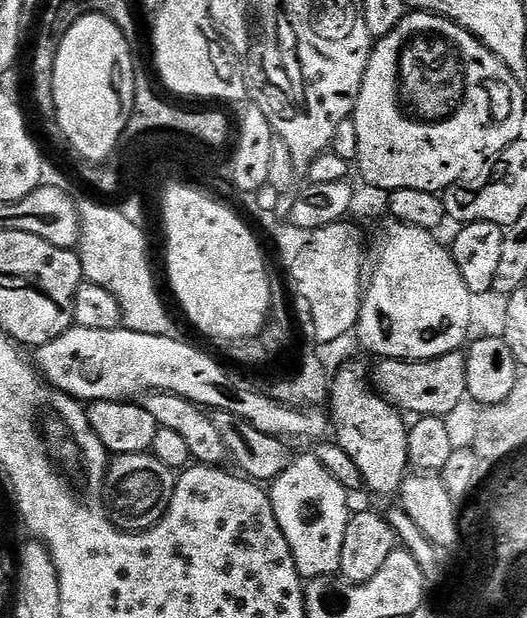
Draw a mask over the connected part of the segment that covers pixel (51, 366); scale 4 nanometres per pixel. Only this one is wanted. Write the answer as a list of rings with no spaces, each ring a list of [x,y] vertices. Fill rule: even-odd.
[[[125,325],[116,329],[84,329],[80,326],[68,328],[60,337],[50,343],[45,343],[37,352],[37,362],[47,383],[53,384],[65,395],[73,399],[85,401],[87,404],[104,401],[134,401],[145,397],[151,391],[171,391],[188,401],[198,404],[203,409],[211,412],[227,411],[240,417],[246,423],[251,423],[260,433],[285,437],[287,440],[310,439],[309,441],[322,441],[331,434],[332,419],[325,410],[303,409],[289,407],[278,400],[274,400],[270,393],[261,391],[254,383],[249,383],[242,375],[233,371],[233,366],[227,365],[221,358],[213,359],[206,351],[185,343],[182,339],[174,339],[173,334],[153,335],[152,333],[136,333],[129,331]]]

